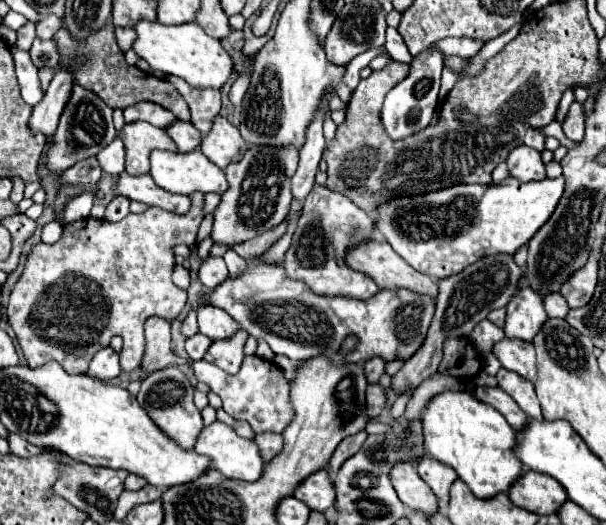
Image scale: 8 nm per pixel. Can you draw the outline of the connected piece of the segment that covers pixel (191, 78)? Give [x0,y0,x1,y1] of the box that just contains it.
[133,20,233,90]

